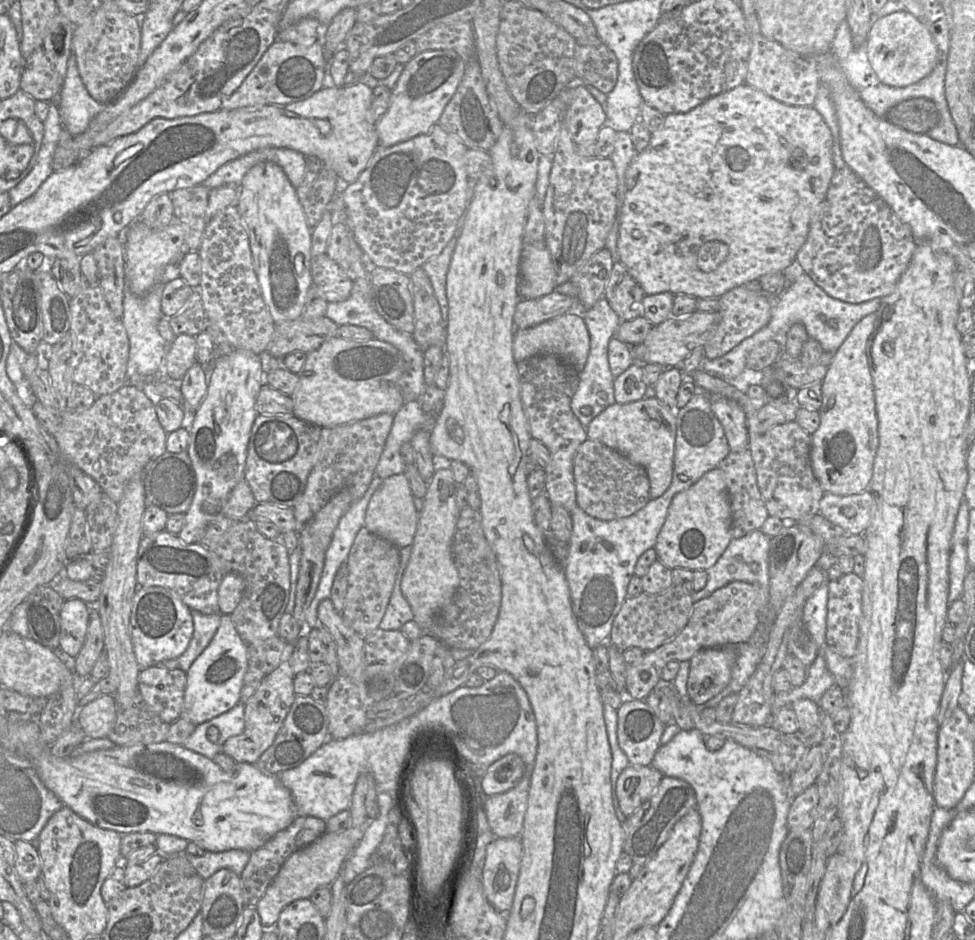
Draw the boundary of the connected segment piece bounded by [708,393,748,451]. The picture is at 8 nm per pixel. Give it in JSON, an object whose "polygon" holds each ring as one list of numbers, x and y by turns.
{"polygon":[[708,394,712,412,720,422,730,451,748,449,746,415,740,405,718,394]]}

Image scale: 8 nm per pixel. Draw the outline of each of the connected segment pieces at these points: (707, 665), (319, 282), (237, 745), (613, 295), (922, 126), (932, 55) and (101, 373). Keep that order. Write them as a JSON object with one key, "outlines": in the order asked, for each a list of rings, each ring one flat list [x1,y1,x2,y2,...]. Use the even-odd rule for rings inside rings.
{"outlines":[[[735,646,705,648,694,654,687,680,690,700,703,704,726,687,736,658]],[[326,254,311,258,311,277,312,285,327,302,346,300,354,284,351,276]],[[284,660,262,679,255,692,249,697,244,708,243,732,229,737,221,746,222,752,230,756,235,763,255,764,263,752,271,746,294,701,294,677,289,661]],[[621,262,613,263,604,286,604,298,615,312,619,320,642,316,642,298,645,295,638,283,629,274]],[[914,97,891,106,885,119,916,133,926,134,939,121,935,103,926,97]],[[905,11,890,13,876,20,866,40,870,66,878,79,889,85,905,87,927,76,939,59,939,50,927,27]],[[83,277,80,292,70,298,72,353,67,361,74,383,88,387,96,396,110,394,127,383,129,339,121,319,109,307,99,284,89,285]]]}

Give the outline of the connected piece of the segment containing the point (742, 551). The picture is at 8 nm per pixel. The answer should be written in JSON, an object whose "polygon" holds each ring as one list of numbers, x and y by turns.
{"polygon":[[756,529,748,534,732,538,728,547,719,557,716,563,707,569,707,583,699,591,691,594,693,602,710,596,716,589,725,586,732,581,744,581,757,585,759,588,759,621,764,613,764,607,769,602,769,548,771,537,764,534,761,529]]}

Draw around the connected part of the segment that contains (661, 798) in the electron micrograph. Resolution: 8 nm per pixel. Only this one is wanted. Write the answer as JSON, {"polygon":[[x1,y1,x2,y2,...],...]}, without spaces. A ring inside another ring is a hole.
{"polygon":[[664,776,652,796,622,824,624,852,630,855,634,864,643,866,668,840,674,825,693,808,697,808,697,799,692,786,682,779]]}

